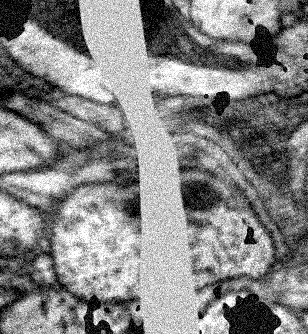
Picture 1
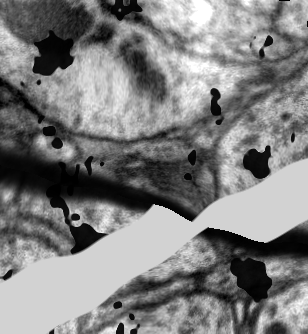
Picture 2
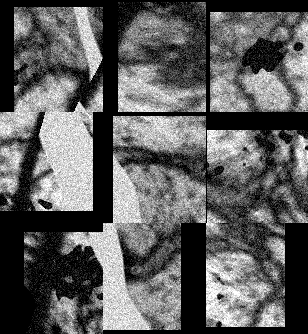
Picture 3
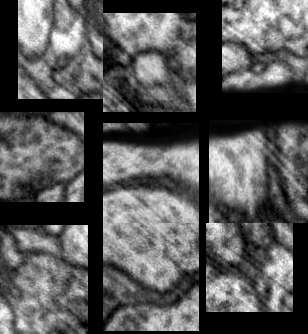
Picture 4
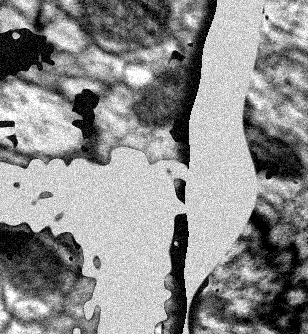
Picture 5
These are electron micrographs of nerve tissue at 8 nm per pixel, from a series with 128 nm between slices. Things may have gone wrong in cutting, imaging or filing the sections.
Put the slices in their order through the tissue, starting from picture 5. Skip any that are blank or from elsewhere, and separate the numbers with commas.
5, 4, 3, 2, 1

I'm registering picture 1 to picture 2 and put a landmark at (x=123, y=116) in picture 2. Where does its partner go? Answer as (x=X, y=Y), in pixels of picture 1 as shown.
(x=208, y=81)

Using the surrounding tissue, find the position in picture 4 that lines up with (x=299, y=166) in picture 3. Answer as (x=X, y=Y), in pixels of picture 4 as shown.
(x=290, y=177)

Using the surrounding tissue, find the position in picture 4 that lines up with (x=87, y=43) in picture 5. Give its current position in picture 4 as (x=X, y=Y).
(x=86, y=54)

